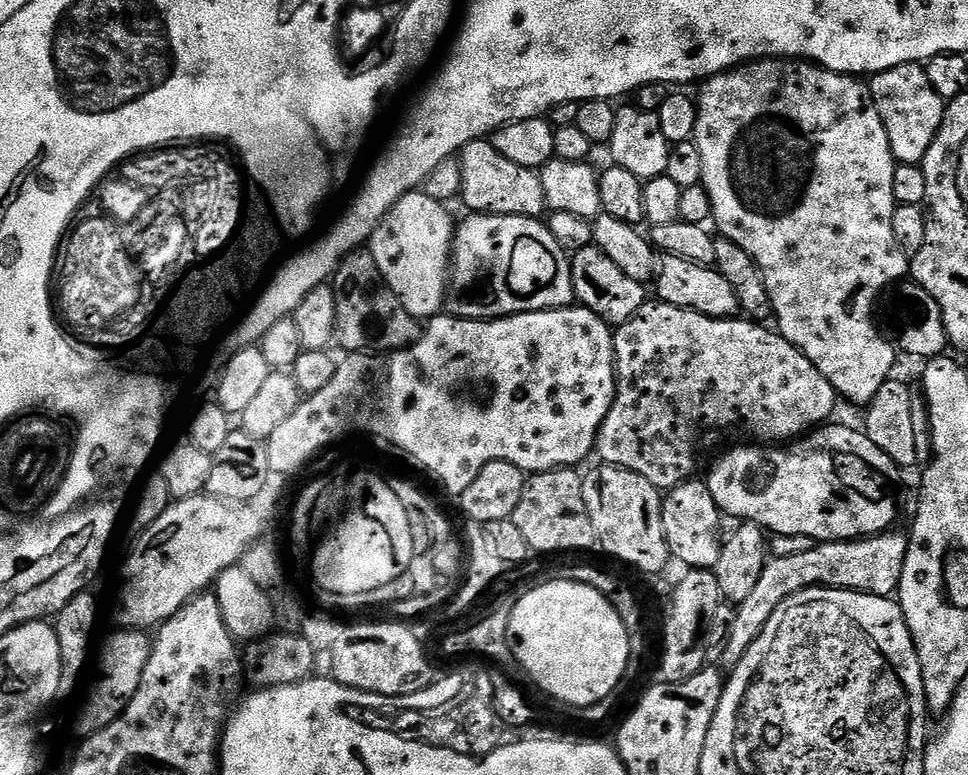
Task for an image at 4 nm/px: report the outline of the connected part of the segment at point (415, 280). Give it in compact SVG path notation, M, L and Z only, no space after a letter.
M424 191L407 192L386 214L386 218L374 230L370 241L370 250L382 278L394 290L394 294L406 306L406 310L421 322L427 322L433 316L441 315L448 298L450 283L450 265L452 246L456 242L457 221L447 212L441 201L427 196Z

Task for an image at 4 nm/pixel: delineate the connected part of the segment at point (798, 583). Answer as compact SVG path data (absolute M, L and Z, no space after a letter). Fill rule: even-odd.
M889 530L881 532L879 536L870 536L858 540L833 540L831 542L817 543L810 550L793 556L777 556L769 559L762 570L762 578L758 578L758 586L746 599L739 601L736 617L730 622L729 648L727 659L735 662L743 658L746 650L766 631L769 624L773 623L780 604L786 598L790 598L795 592L801 592L804 588L841 588L851 592L871 592L873 594L892 594L899 589L902 578L902 566L906 562L908 553L908 536L905 533Z

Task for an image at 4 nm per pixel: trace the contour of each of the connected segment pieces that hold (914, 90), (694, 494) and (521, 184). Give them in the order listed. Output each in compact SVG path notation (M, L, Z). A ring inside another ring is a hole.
M903 64L885 72L877 72L870 80L872 101L876 103L878 114L886 126L890 138L890 150L901 164L920 164L938 126L942 126L945 101L930 86L927 71L920 64Z
M693 478L686 484L680 484L667 493L664 501L664 531L671 553L688 564L692 570L715 569L722 547L720 520L722 513L716 500L710 494L707 483Z
M491 139L475 140L466 145L458 154L462 166L462 186L459 199L472 214L486 216L530 216L545 215L548 203L542 190L539 171L518 166L510 158L502 158Z

